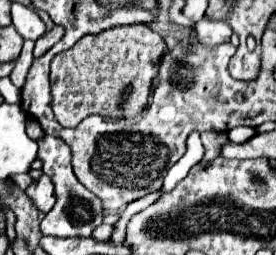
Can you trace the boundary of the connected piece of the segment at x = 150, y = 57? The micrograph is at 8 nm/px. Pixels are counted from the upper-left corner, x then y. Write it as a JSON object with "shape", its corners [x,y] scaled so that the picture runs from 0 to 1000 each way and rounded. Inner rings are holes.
{"shape":[[[467,98],[373,122],[359,137],[315,137],[286,153],[257,192],[199,216],[185,239],[185,365],[192,365],[192,443],[228,498],[272,498],[315,451],[373,459],[489,459],[518,435],[547,318],[576,278],[576,224],[598,200],[598,161],[576,129],[547,122],[533,98]]]}

